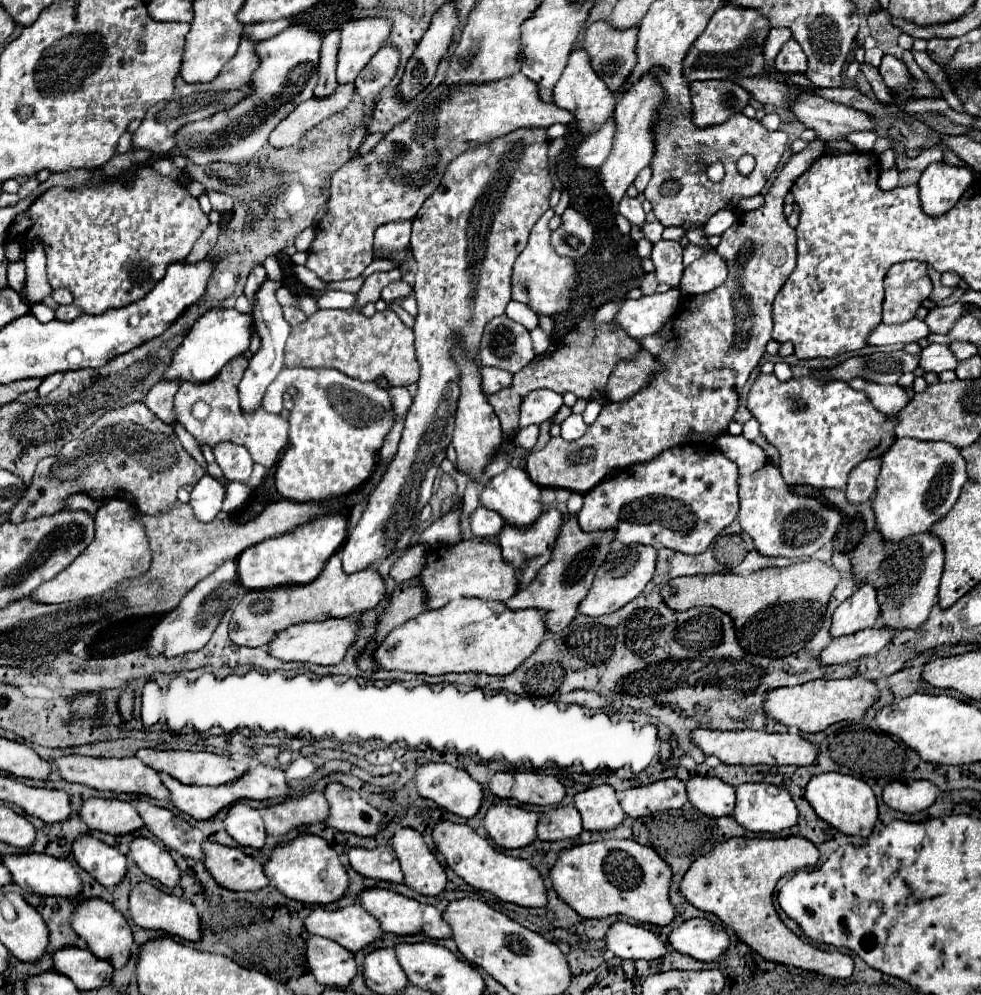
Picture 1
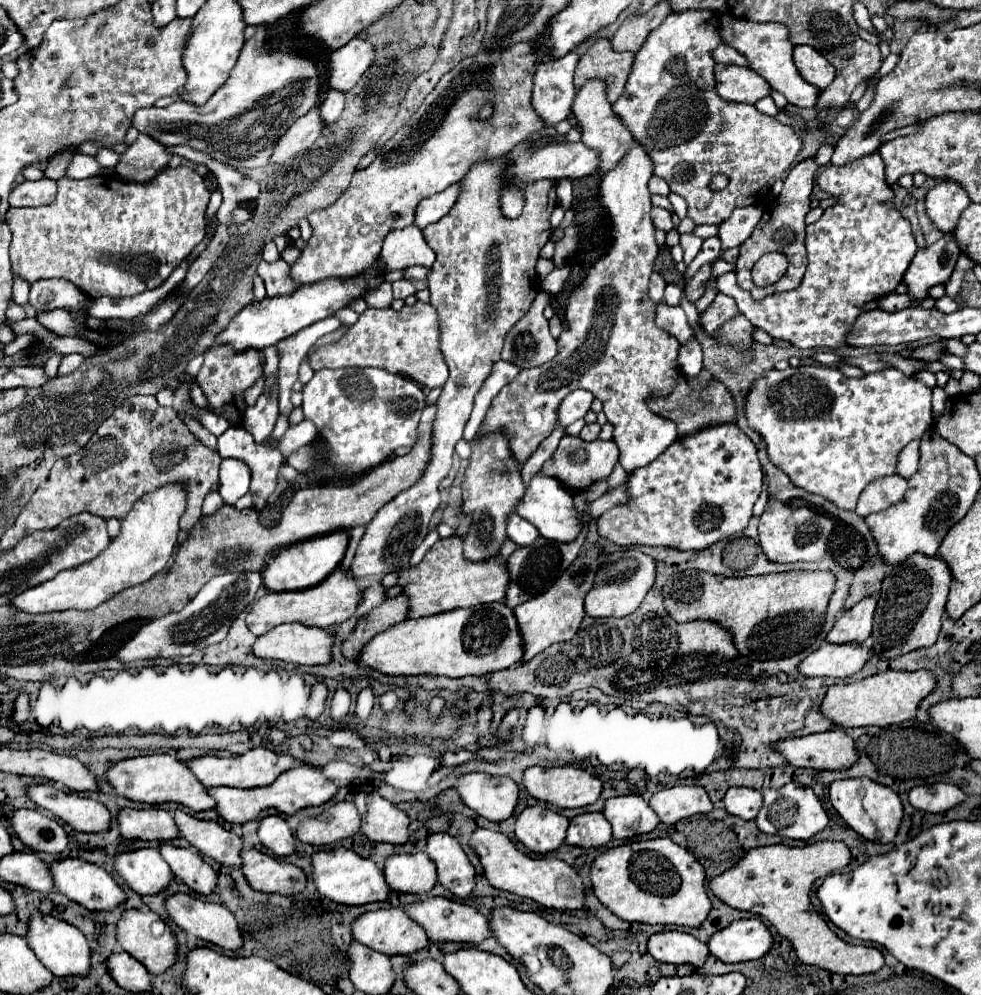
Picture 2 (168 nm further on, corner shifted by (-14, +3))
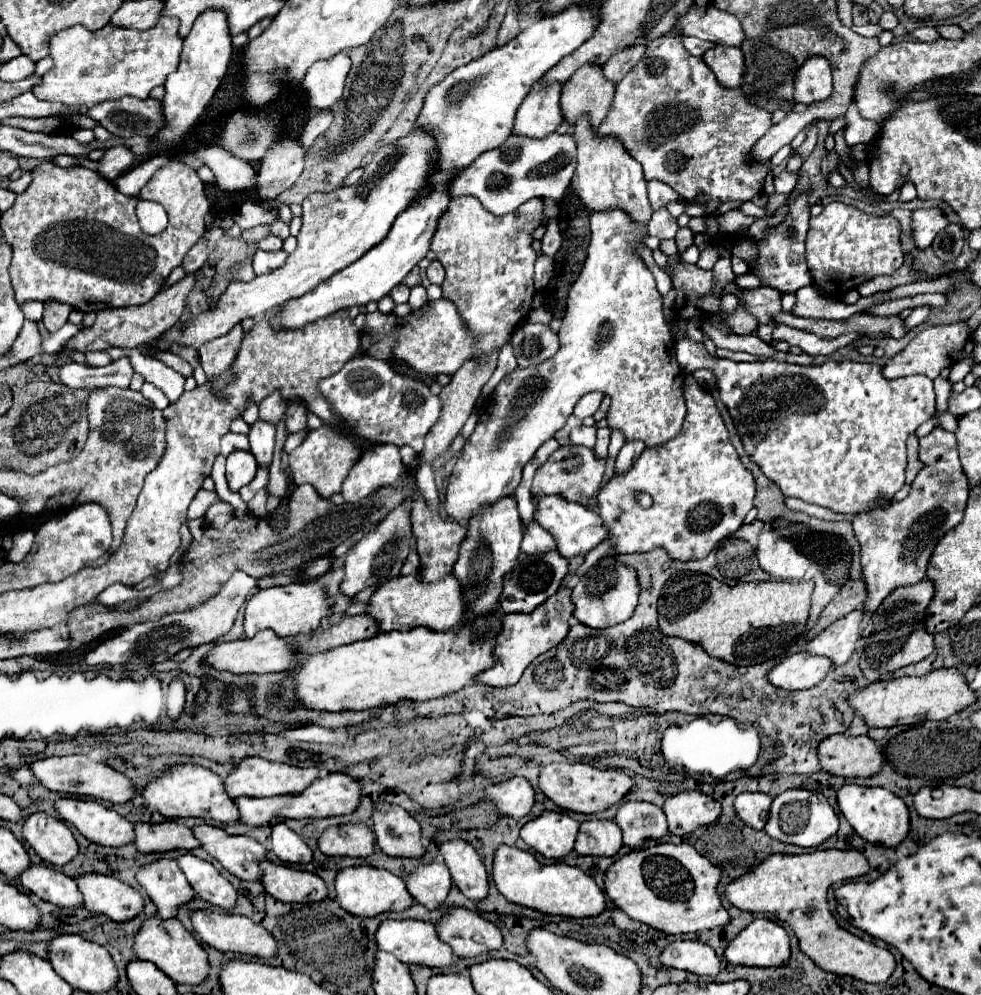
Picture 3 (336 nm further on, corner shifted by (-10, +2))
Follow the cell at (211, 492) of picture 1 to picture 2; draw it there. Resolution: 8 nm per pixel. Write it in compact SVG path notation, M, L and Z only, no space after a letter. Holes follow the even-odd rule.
M223 459L219 469L219 495L223 503L235 505L239 497L243 497L249 491L249 471L245 463L239 463L237 459Z

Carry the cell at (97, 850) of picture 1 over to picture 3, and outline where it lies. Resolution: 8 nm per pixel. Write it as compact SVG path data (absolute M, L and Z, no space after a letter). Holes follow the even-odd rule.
M163 858L139 868L137 880L157 906L163 920L175 918L181 906L197 898L195 890L191 888L175 860Z

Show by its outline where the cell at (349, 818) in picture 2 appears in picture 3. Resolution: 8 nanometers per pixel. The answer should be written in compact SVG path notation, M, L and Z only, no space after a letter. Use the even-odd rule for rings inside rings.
M363 822L359 824L343 824L337 828L329 828L319 838L319 850L325 856L353 856L367 858L375 852L375 834Z

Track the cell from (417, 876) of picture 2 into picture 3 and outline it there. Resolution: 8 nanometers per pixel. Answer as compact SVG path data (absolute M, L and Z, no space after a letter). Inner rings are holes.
M435 860L427 866L419 866L413 874L409 874L405 884L419 904L423 904L429 910L435 910L447 900L453 880L447 866Z

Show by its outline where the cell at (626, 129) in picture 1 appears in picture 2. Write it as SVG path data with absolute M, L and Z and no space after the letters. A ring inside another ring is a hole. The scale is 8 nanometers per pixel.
M633 141L625 157L603 175L601 203L613 219L613 245L595 261L583 281L583 289L573 291L565 315L569 327L563 329L557 339L559 353L541 367L523 369L499 391L485 415L481 433L505 431L519 463L555 429L555 409L563 397L575 389L587 389L603 403L603 413L615 427L613 441L621 451L619 461L627 473L657 459L677 439L675 425L669 419L657 417L645 405L645 399L651 395L669 395L679 375L679 341L655 327L655 303L647 299L647 285L659 251L649 215L651 193L647 181L651 175L651 157L637 141Z

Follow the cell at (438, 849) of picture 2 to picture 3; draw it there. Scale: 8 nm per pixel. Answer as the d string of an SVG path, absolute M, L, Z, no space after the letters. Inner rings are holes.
M465 840L445 842L439 850L453 876L453 884L457 884L467 898L485 900L491 882L477 850Z

